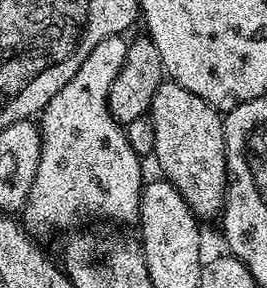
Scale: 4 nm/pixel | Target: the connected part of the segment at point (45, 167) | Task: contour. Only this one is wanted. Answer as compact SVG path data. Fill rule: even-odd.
M124 35L103 38L103 42L99 42L99 46L91 50L91 54L87 54L75 78L71 78L71 82L67 82L67 86L63 86L63 90L59 90L59 94L55 94L55 98L51 98L51 102L47 102L45 109L39 113L39 166L35 170L35 180L23 209L24 223L34 233L53 232L56 228L72 229L82 223L80 220L84 216L102 216L105 220L118 220L121 224L129 224L132 220L134 223L140 217L143 160L135 154L135 150L131 150L125 129L117 123L107 102L111 82L115 82L123 66L123 58L127 58L128 45L129 40Z

